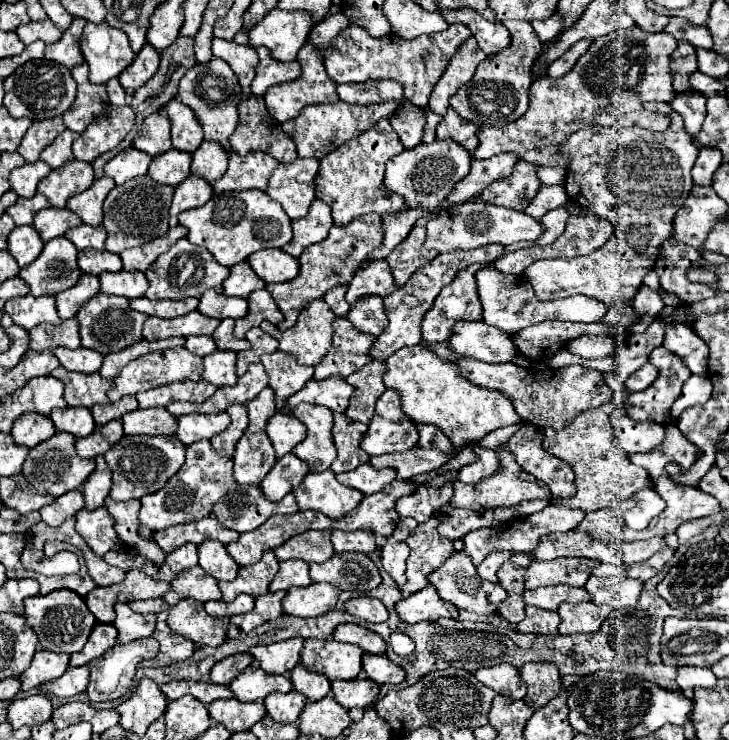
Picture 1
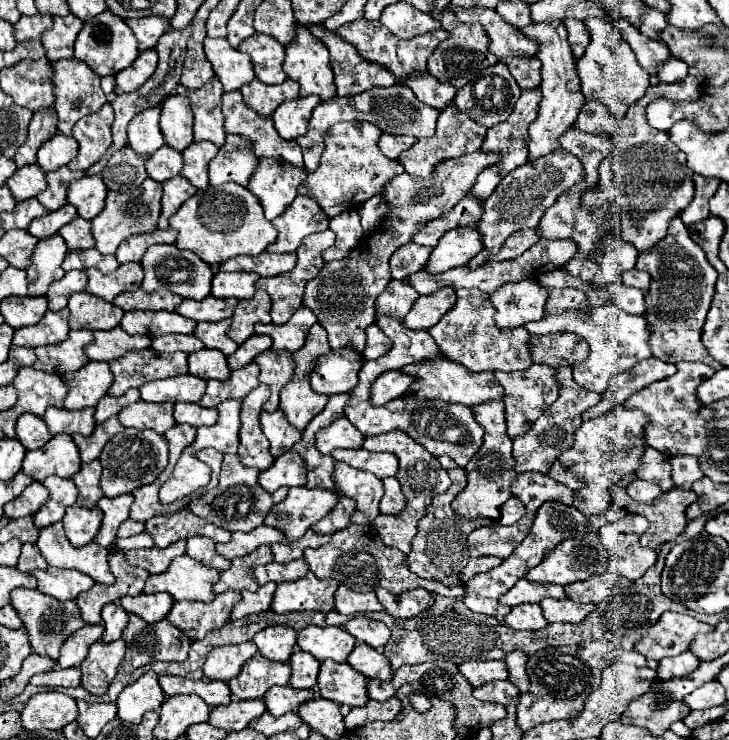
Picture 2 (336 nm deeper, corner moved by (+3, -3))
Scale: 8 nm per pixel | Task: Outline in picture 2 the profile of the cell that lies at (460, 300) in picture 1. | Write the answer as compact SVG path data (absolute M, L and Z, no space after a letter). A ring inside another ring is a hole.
M459 289L457 291L457 303L455 307L441 317L437 325L429 329L429 335L437 343L439 351L465 365L469 371L523 371L531 367L527 343L529 333L525 329L499 329L495 325L495 307L489 301L489 295L477 291L477 289Z

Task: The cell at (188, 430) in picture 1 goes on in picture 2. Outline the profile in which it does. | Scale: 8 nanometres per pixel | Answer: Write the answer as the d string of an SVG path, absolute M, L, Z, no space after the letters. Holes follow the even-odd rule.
M177 401L175 403L175 421L177 423L187 423L191 427L213 425L217 421L217 411L215 409L205 409L197 403Z

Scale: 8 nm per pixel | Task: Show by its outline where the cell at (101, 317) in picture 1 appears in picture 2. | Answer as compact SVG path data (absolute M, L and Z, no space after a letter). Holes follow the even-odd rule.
M79 291L75 293L71 299L69 299L69 327L71 329L111 329L111 327L117 327L121 323L121 317L123 317L123 311L105 301L103 297L97 297L97 295L91 295L87 291Z

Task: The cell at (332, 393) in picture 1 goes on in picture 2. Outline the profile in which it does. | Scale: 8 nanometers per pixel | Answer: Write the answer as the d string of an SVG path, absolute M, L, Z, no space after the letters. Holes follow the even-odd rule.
M351 345L329 351L317 359L311 371L311 387L315 393L335 395L351 391L359 381L359 369L363 367L363 355L359 355Z

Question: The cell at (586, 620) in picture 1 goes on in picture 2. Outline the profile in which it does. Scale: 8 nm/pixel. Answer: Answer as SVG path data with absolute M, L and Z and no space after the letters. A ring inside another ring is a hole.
M543 599L539 605L543 607L543 615L545 615L545 619L549 623L557 623L557 621L563 621L563 623L581 623L595 609L593 603L579 605L579 603L573 603L571 599L563 599L563 601Z

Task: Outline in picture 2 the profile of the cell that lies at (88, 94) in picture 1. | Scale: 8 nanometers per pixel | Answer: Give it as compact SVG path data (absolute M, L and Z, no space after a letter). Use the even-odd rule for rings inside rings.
M59 59L59 61L53 61L51 65L53 65L53 93L55 93L55 105L53 107L59 115L59 125L57 127L63 135L71 135L73 125L81 117L99 111L107 103L107 97L103 95L103 91L99 87L99 77L79 59ZM75 99L83 101L83 105L79 109L73 107Z

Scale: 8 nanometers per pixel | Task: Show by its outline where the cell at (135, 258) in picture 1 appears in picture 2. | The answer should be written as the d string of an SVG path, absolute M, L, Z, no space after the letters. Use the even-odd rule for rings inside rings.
M169 227L165 231L151 231L151 233L143 233L143 235L133 235L129 239L125 239L115 257L119 263L129 263L129 261L139 261L143 257L143 253L151 247L151 245L157 245L157 243L175 243L175 231Z

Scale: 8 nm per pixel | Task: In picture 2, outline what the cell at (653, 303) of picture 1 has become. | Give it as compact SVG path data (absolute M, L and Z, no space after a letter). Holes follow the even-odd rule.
M631 269L631 271L625 271L623 273L623 283L625 285L631 285L631 287L637 287L641 291L647 293L649 289L649 281L651 281L651 275L647 271L639 271L639 269Z

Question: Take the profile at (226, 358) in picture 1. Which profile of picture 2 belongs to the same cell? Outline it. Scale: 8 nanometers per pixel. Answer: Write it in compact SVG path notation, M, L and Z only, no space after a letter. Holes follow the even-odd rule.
M201 349L189 355L189 373L199 379L227 379L231 369L227 367L227 357L217 349Z

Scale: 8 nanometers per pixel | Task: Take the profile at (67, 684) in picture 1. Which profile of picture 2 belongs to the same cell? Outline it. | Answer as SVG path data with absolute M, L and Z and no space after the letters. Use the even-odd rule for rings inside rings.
M77 667L71 669L53 669L47 673L39 673L31 677L31 685L43 687L77 687L81 685L81 671Z

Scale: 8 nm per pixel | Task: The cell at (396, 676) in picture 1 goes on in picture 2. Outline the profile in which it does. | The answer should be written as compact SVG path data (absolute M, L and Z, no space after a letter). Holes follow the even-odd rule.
M365 643L355 645L355 649L347 657L347 663L351 667L355 667L355 671L359 671L361 675L365 675L369 679L373 677L373 679L389 681L391 675L393 675L389 659L383 653L379 653L377 649L365 645Z

